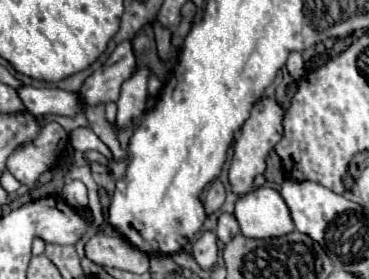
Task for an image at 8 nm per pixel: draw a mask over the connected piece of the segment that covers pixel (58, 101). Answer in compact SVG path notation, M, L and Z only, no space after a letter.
M21 86L17 88L17 94L33 116L45 116L45 114L59 114L59 116L75 116L81 112L81 102L77 94L65 92L65 90L53 90L53 88L33 88L33 86Z

